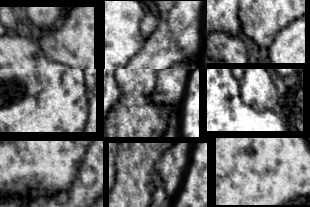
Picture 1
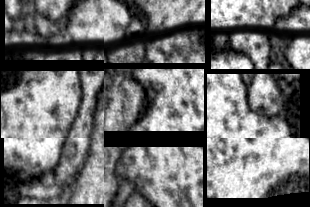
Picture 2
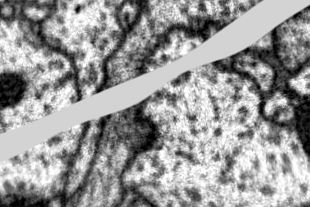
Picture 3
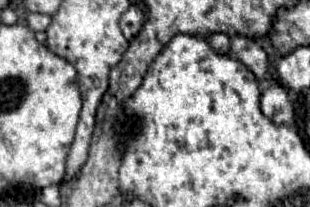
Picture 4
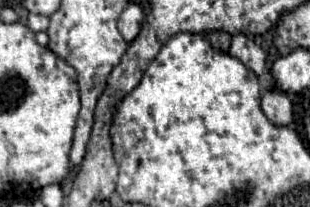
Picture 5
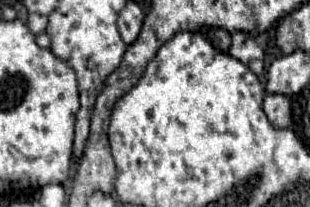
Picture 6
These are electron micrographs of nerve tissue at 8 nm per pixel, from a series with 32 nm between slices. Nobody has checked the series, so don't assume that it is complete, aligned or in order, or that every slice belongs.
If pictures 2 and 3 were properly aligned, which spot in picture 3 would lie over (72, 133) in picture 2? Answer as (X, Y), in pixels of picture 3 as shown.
(78, 157)

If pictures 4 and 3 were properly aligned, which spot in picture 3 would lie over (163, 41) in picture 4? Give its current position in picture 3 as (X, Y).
(158, 31)

